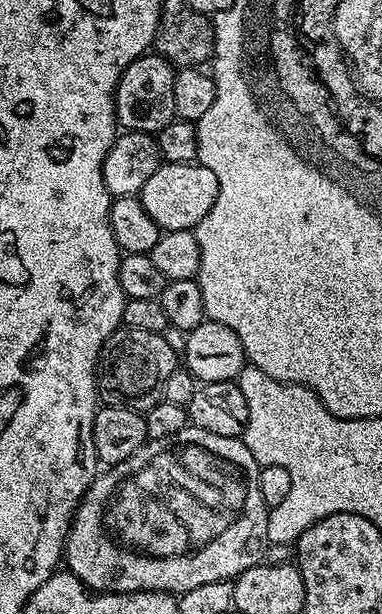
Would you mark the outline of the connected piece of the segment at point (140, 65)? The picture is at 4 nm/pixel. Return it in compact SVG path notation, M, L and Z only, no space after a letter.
M148 52L142 54L125 72L115 90L115 117L124 131L135 131L152 136L158 135L169 123L176 121L175 76L177 70L162 54Z

